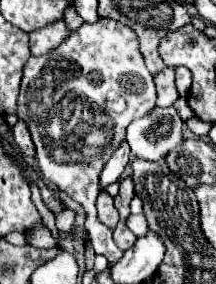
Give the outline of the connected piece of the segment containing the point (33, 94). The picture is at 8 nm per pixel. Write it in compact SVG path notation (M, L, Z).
M100 17L96 23L82 23L80 29L70 31L70 37L66 37L56 49L48 51L46 55L40 55L40 57L30 57L30 61L24 65L22 89L20 89L20 97L18 97L18 117L24 119L30 127L34 127L32 121L36 121L36 131L30 131L30 133L32 133L34 145L36 145L38 167L40 167L44 179L48 179L50 183L54 183L60 191L64 191L66 195L70 195L74 201L78 201L78 203L84 207L84 211L86 211L86 225L84 225L84 227L86 227L86 231L90 233L92 247L94 247L96 253L104 255L110 263L116 261L116 259L120 259L124 253L122 253L122 251L116 247L116 243L112 241L112 229L106 227L106 225L102 225L102 223L98 221L98 217L96 217L96 205L94 205L94 203L96 203L96 197L98 197L98 193L100 193L100 185L98 185L98 181L96 181L96 171L94 171L94 169L96 169L96 167L94 167L94 149L116 151L116 149L120 147L120 143L124 141L124 137L126 137L126 127L130 125L130 121L134 121L136 117L142 117L146 111L150 111L150 109L154 107L154 101L156 101L156 87L152 85L152 75L150 75L150 71L146 69L144 59L142 59L142 53L140 53L140 49L138 49L138 37L136 37L136 33L134 33L132 29L128 29L126 25L122 25L122 23L118 23L118 21L112 21L112 19L102 19L102 17Z

